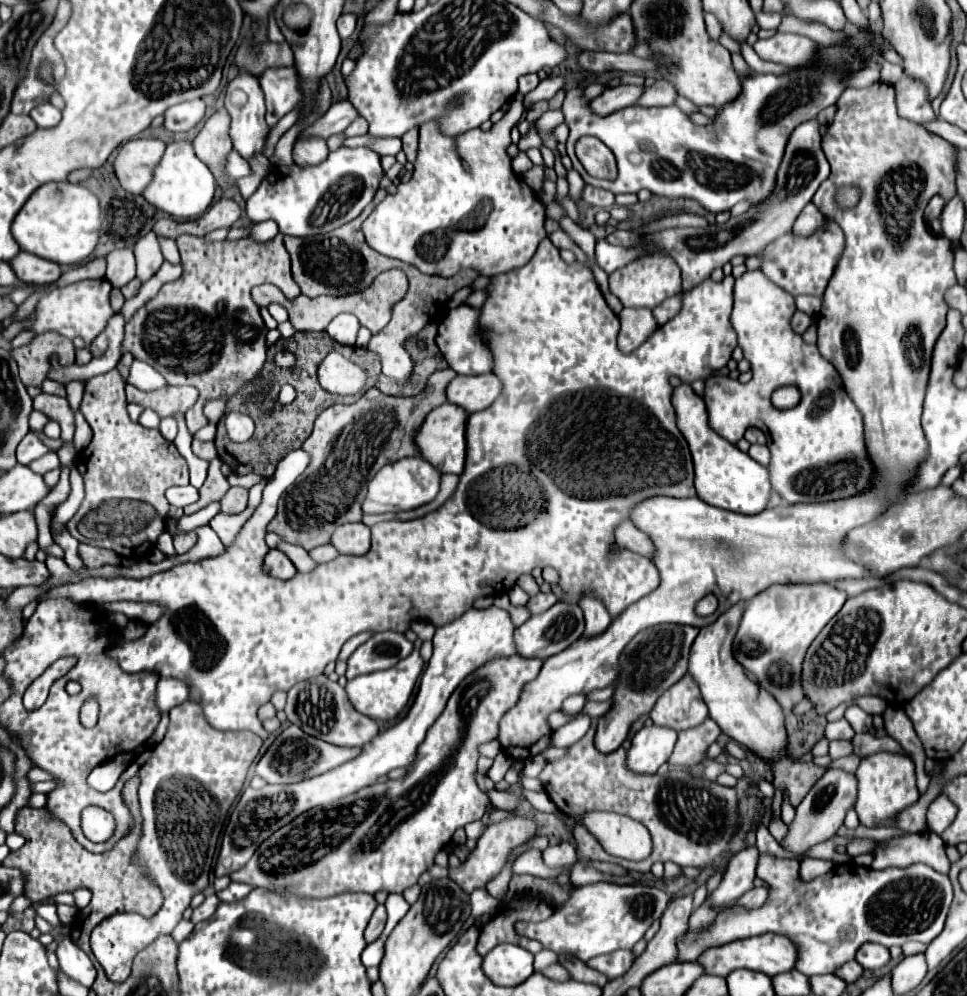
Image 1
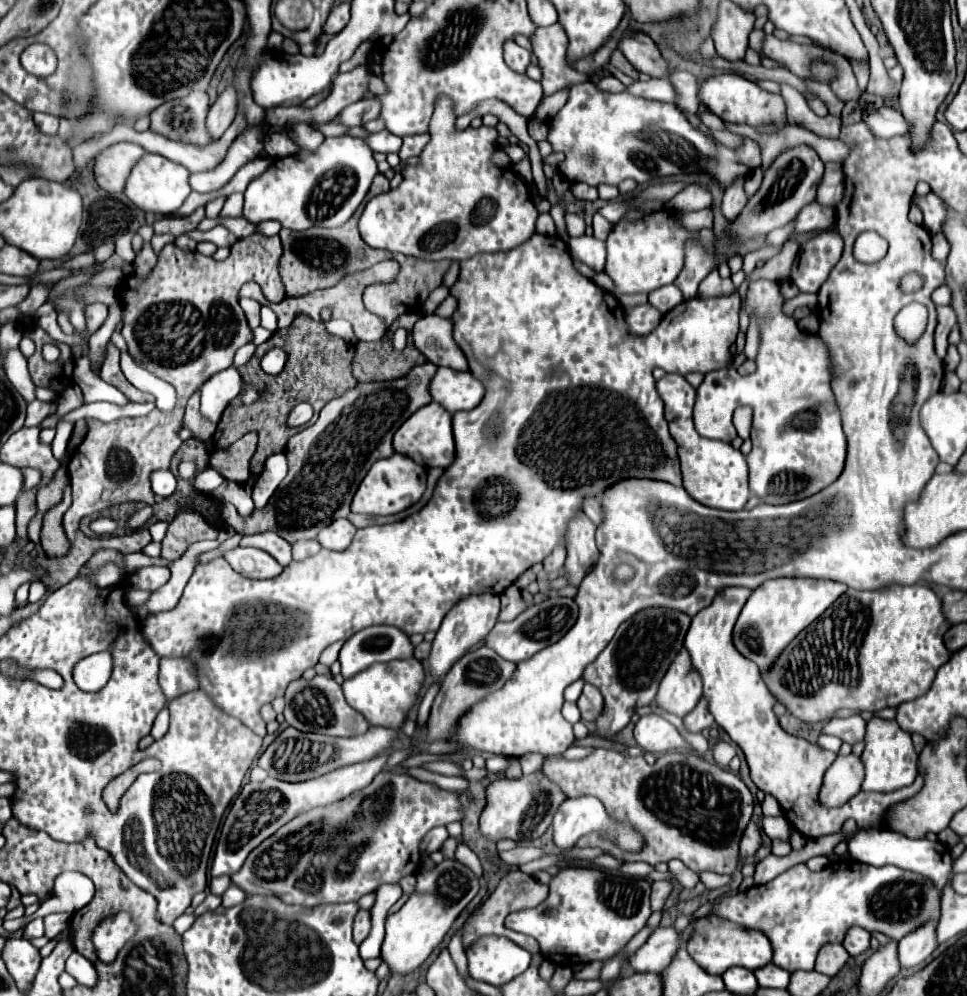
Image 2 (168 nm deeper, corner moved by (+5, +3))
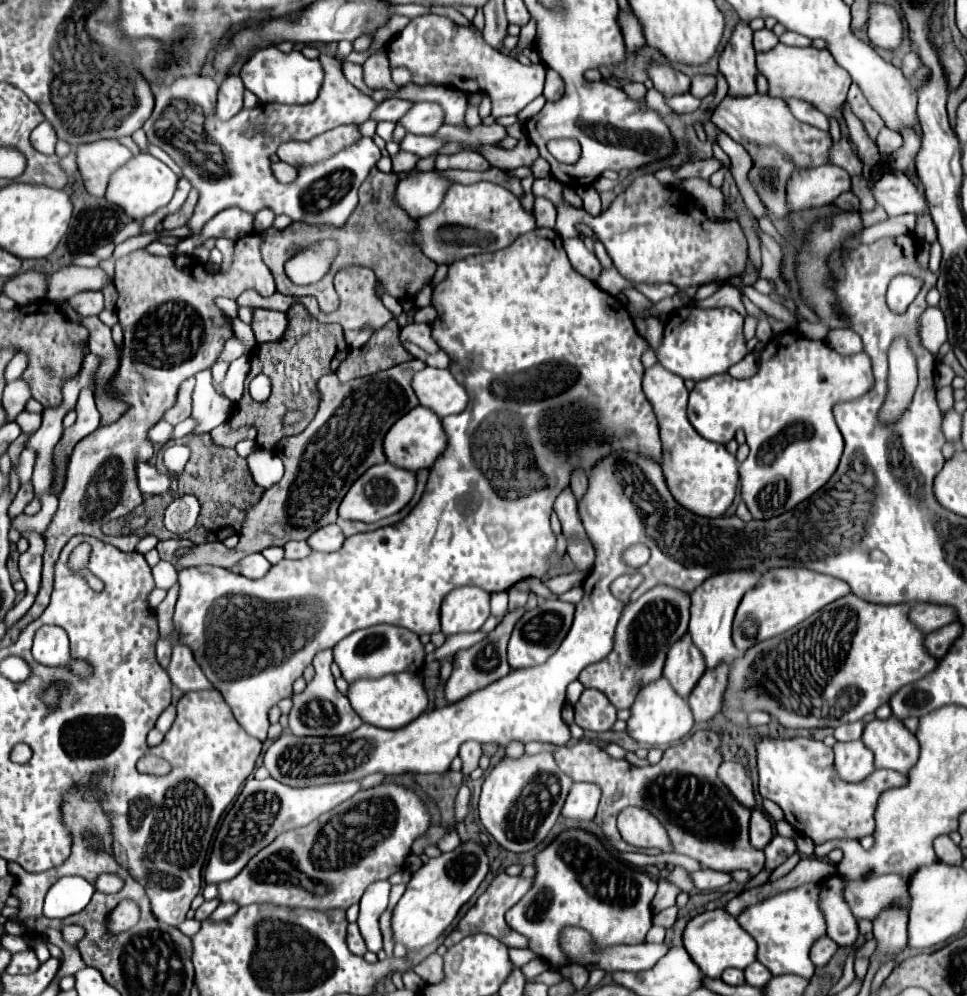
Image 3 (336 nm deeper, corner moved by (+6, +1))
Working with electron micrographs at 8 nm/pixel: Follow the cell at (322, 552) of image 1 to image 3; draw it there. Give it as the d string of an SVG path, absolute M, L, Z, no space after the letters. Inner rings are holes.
M288 541L284 545L286 559L304 559L312 553L312 547L306 541Z

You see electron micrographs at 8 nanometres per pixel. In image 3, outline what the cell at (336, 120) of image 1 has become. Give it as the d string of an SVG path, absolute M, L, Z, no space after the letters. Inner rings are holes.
M386 99L382 103L376 105L376 109L370 113L372 121L392 121L396 123L408 109L410 109L410 101L402 101L402 99Z

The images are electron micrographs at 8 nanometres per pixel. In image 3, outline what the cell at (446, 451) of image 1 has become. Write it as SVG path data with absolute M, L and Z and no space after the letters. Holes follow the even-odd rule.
M422 405L412 409L412 413L406 413L400 421L396 421L396 425L392 425L388 435L384 437L384 453L388 461L410 471L432 467L434 461L444 453L446 445L448 445L448 437L440 417L432 409Z

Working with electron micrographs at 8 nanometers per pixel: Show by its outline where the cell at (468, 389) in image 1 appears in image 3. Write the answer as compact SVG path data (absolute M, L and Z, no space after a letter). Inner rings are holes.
M426 367L414 375L412 387L420 399L420 405L436 411L440 419L462 413L470 401L464 385L460 385L448 369Z

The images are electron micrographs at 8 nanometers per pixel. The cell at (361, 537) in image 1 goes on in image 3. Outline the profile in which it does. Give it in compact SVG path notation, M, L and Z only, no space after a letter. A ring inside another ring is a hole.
M326 525L308 537L308 545L314 551L324 551L324 553L338 551L344 545L344 541L346 537L338 525Z

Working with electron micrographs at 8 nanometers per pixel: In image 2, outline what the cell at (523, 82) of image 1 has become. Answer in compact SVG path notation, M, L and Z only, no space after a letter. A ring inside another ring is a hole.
M505 41L503 47L503 55L505 55L505 63L517 71L517 73L525 73L529 61L531 61L531 53L525 47L519 47L515 41Z

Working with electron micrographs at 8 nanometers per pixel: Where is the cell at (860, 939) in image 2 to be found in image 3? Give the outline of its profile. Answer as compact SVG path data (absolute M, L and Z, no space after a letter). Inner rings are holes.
M834 875L834 877L824 879L820 907L822 907L826 923L828 923L828 937L834 939L840 947L856 945L856 941L860 937L858 921L852 917L846 901L842 897L840 877Z

